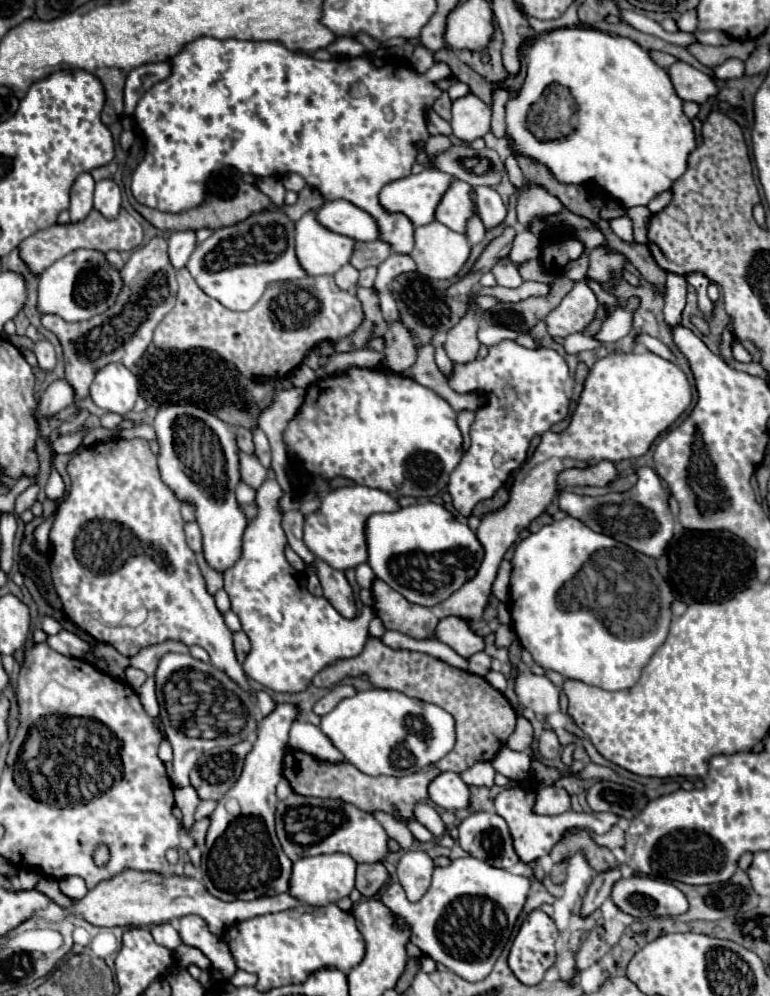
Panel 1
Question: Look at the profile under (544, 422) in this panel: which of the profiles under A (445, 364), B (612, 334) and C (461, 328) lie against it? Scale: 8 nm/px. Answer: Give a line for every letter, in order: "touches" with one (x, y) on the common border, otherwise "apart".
A: touches (452, 372)
B: apart
C: touches (465, 363)

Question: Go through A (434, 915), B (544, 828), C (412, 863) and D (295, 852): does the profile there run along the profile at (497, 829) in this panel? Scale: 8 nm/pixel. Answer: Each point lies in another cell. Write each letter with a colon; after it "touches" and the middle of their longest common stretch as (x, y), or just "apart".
A: touches (486, 862)
B: touches (509, 831)
C: apart
D: apart

